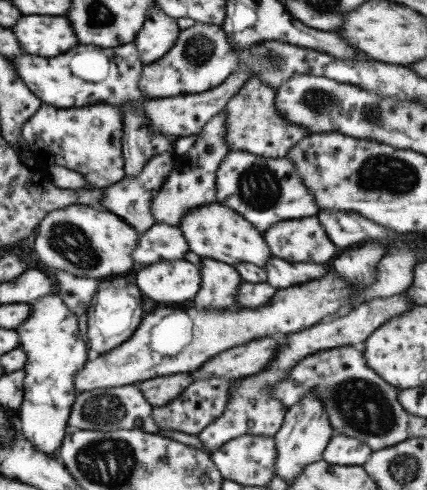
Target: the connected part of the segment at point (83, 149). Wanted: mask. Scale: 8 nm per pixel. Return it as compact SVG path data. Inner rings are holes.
M43 104L16 135L22 153L36 154L44 162L59 161L77 171L91 188L108 188L125 177L122 136L124 116L118 107L97 104L82 108L54 108Z

